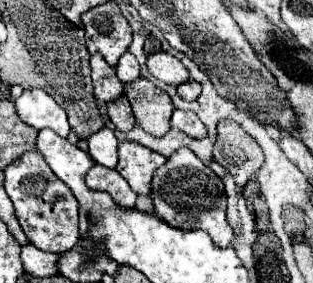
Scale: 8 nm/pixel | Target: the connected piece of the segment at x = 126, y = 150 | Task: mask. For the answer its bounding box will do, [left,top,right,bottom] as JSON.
[118,143,166,197]

